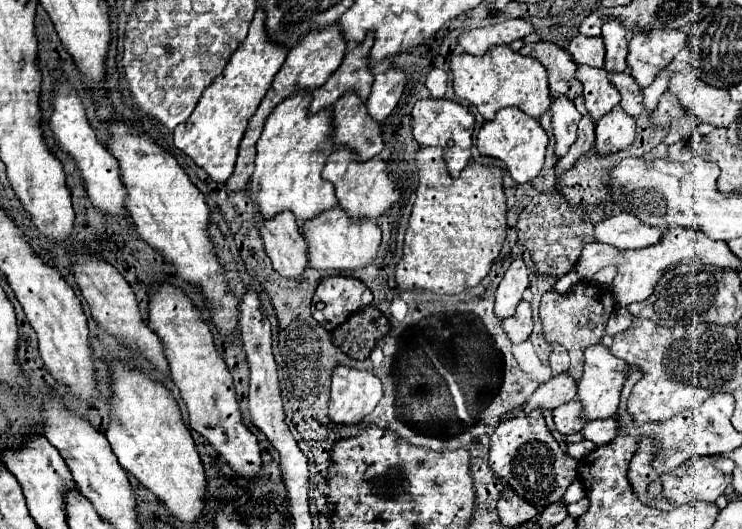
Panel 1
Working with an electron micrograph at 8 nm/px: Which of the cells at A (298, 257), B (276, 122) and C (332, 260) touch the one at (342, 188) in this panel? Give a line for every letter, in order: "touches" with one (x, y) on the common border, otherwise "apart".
A: apart
B: touches (327, 179)
C: touches (353, 219)

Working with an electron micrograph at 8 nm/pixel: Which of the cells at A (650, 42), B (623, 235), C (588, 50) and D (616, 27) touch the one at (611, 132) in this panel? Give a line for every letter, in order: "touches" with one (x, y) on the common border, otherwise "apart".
A: apart
B: apart
C: apart
D: apart

